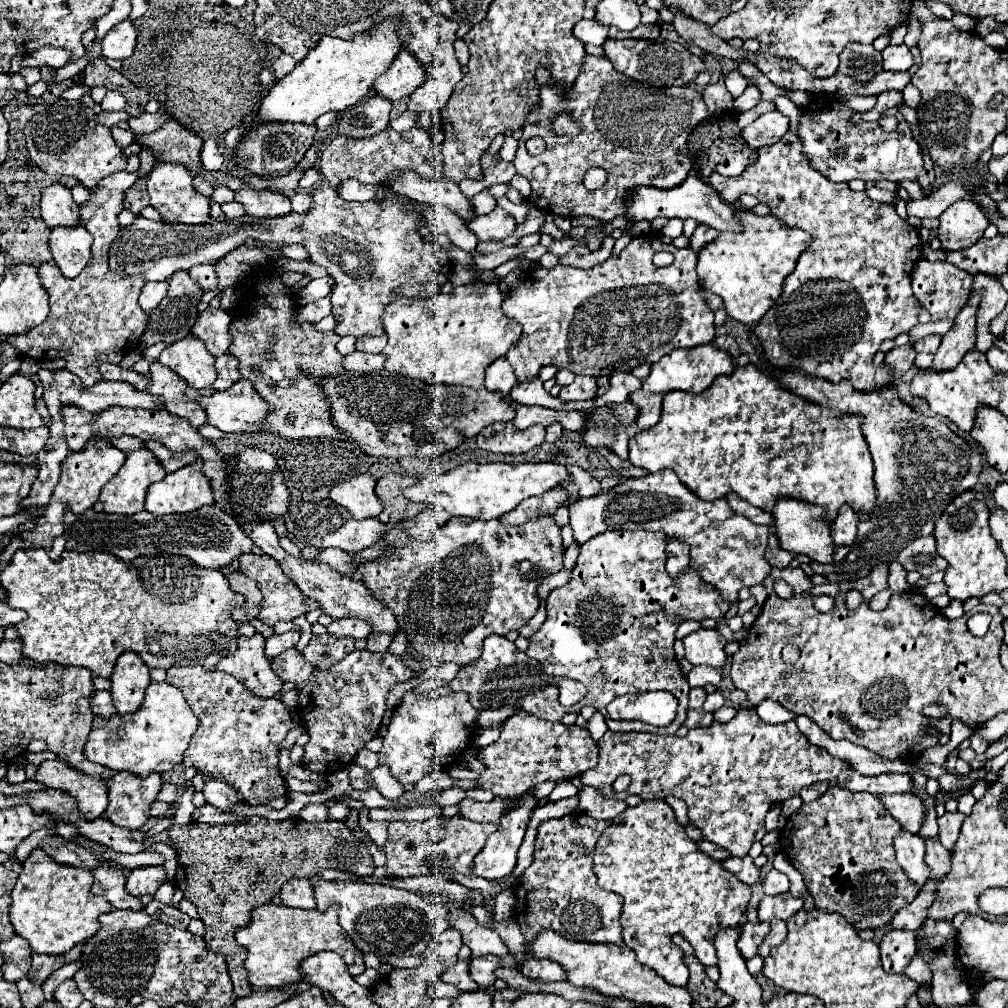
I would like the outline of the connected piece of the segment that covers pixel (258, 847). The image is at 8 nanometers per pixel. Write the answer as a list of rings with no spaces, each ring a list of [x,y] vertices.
[[[253,816],[245,824],[229,824],[229,826],[209,826],[209,824],[197,824],[191,822],[187,826],[171,826],[169,828],[169,838],[177,844],[177,876],[175,876],[175,886],[183,890],[185,898],[191,900],[197,910],[199,918],[205,924],[205,942],[211,952],[221,952],[227,958],[227,968],[233,980],[233,990],[235,994],[241,996],[251,996],[251,984],[247,980],[247,970],[243,966],[247,952],[241,948],[239,956],[239,944],[235,940],[237,928],[243,928],[251,920],[251,910],[263,904],[269,904],[273,896],[281,890],[281,886],[291,880],[291,878],[311,878],[317,876],[325,868],[337,868],[345,870],[357,876],[373,874],[375,864],[373,856],[361,840],[347,828],[345,822],[323,822],[323,824],[309,824],[299,818],[289,818],[283,822],[273,822],[267,818]]]

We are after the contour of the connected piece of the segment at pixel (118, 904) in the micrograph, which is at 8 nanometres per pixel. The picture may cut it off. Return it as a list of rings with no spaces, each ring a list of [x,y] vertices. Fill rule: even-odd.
[[[105,864],[105,866],[97,868],[93,874],[95,874],[95,884],[91,888],[93,894],[107,898],[113,908],[129,908],[129,910],[143,908],[139,898],[129,896],[125,892],[125,876],[119,870],[107,868],[107,864]]]

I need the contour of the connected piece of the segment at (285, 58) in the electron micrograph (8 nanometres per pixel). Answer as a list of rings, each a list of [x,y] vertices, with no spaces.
[[[281,54],[277,60],[275,60],[275,66],[273,66],[273,72],[275,72],[275,82],[279,82],[283,76],[287,76],[289,72],[293,72],[295,68],[295,60],[289,58],[289,54]]]

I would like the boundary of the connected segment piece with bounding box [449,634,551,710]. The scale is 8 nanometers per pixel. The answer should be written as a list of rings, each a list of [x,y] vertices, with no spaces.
[[[487,636],[483,644],[483,654],[477,662],[473,662],[469,668],[459,670],[457,678],[449,682],[451,690],[463,690],[471,696],[471,704],[477,710],[489,710],[489,708],[501,708],[501,706],[513,706],[519,698],[527,696],[529,692],[537,690],[551,678],[545,676],[541,664],[533,658],[529,658],[525,652],[517,650],[513,642],[509,642],[505,636]]]

